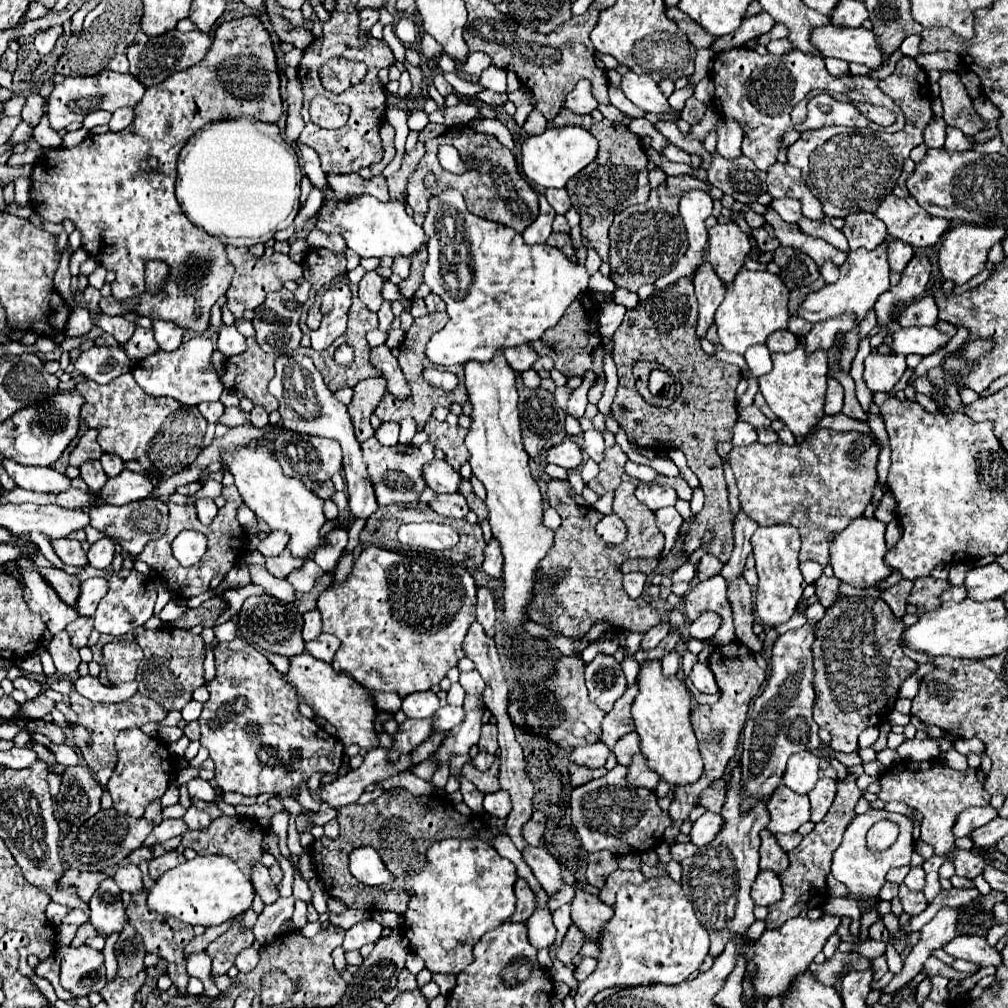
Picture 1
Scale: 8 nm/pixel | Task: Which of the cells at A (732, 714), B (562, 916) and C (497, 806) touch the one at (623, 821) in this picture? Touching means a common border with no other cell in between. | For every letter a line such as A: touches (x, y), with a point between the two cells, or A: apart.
A: touches (670, 817)
B: apart
C: apart

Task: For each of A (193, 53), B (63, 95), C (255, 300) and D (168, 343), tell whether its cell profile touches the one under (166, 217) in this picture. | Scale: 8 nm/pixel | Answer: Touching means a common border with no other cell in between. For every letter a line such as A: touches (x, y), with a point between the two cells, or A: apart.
A: touches (184, 69)
B: touches (142, 98)
C: touches (233, 269)
D: touches (171, 321)

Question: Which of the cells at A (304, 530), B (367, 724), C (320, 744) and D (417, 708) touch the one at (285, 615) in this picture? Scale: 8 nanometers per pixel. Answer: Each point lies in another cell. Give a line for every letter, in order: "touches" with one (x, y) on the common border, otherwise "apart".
A: apart
B: touches (296, 654)
C: touches (251, 643)
D: apart

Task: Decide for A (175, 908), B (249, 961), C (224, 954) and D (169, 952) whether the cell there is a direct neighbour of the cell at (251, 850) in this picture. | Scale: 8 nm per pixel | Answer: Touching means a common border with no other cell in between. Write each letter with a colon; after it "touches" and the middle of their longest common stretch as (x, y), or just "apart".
A: touches (230, 859)
B: apart
C: apart
D: apart

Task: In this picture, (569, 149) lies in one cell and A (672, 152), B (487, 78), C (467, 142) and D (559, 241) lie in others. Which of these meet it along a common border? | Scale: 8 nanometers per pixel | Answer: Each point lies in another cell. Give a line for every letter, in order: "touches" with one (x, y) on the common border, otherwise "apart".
A: apart
B: apart
C: touches (525, 177)
D: apart

